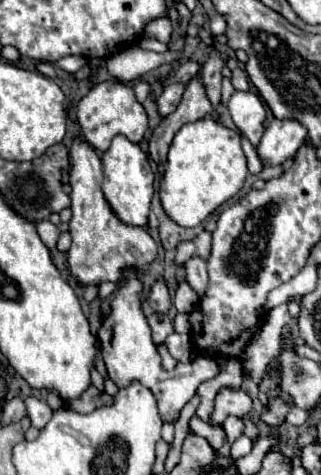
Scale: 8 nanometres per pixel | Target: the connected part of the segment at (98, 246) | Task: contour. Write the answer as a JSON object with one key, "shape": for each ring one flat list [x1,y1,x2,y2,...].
{"shape":[[75,140,71,146,71,176,69,184,73,188,71,192,71,210,73,218,69,222,69,232,73,238,73,244,67,252,69,272,75,282,81,282,85,286,89,284,101,284,105,280,119,282,123,272,129,268,143,270,157,258,157,242,149,236,145,228,135,228,123,224,109,208,101,184,103,184,103,168,99,154,83,140]]}

